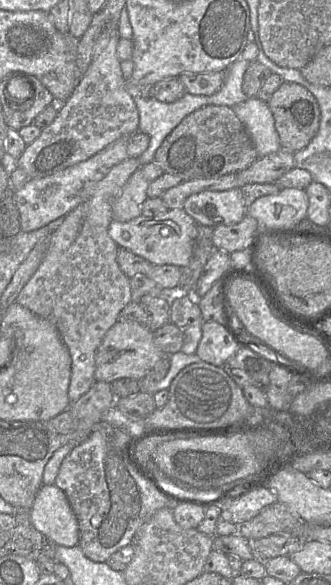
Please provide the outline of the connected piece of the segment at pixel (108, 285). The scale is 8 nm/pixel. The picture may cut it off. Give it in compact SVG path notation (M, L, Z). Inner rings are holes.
M128 158L115 165L97 183L92 196L65 216L60 226L48 237L48 248L40 266L16 299L20 305L51 322L57 328L62 341L68 348L72 360L68 388L70 405L87 393L96 381L96 351L107 331L118 321L121 311L132 301L133 291L130 278L119 267L117 262L119 246L110 237L108 228L113 220L113 203L132 174L141 167L138 158Z

